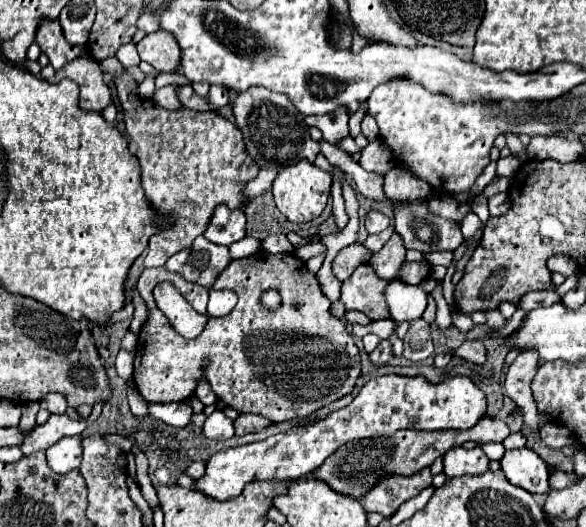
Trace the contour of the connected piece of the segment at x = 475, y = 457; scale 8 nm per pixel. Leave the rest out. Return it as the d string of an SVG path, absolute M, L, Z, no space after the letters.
M477 445L471 451L465 451L463 447L453 447L443 455L443 473L447 477L459 477L459 475L479 475L489 469L489 459Z

